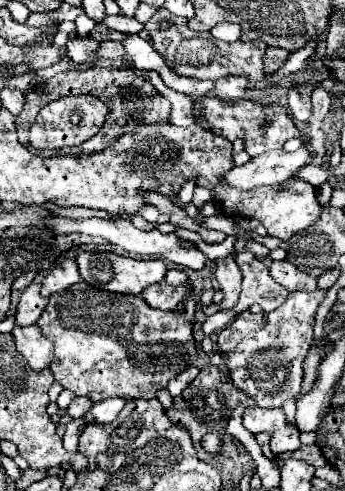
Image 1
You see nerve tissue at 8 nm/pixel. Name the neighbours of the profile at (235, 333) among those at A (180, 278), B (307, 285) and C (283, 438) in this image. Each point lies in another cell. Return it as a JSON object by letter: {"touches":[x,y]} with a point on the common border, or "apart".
{"A":"apart","B":{"touches":[303,290]},"C":{"touches":[268,407]}}

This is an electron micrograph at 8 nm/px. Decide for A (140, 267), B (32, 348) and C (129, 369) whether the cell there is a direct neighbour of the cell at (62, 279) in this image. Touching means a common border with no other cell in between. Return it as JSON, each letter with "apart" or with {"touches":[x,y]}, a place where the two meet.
{"A":{"touches":[77,269]},"B":"apart","C":{"touches":[65,288]}}

